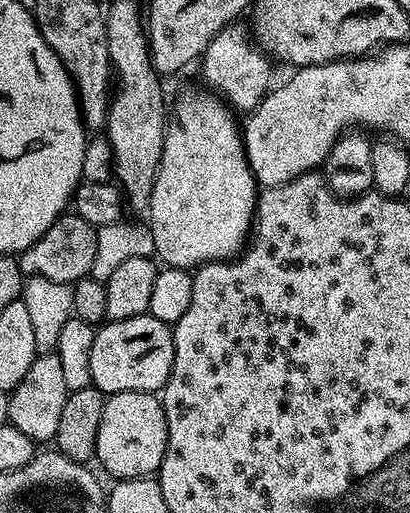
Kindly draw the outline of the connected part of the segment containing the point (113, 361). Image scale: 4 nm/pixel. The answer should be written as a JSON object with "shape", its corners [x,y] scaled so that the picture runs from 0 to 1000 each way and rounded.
{"shape":[[[368,614],[332,616],[307,624],[266,624],[232,645],[232,667],[222,667],[222,737],[224,754],[259,768],[280,764],[368,764],[390,766],[417,729],[427,706],[422,643],[415,634],[388,628]]]}

